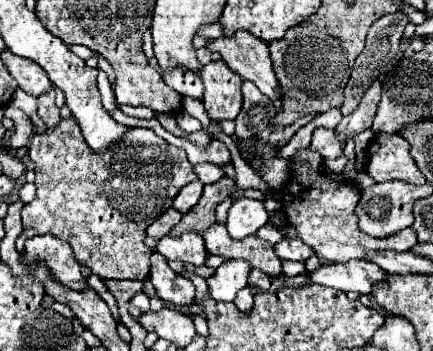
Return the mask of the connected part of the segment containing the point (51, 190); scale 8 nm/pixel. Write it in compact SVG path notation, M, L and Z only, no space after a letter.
M72 116L62 118L54 128L46 128L42 134L34 134L28 156L34 162L36 196L22 210L24 228L34 228L38 234L52 234L58 240L68 242L74 250L74 258L102 280L116 278L142 282L148 278L152 250L144 244L146 228L172 206L172 200L188 182L198 180L186 152L158 138L152 130L132 128L104 154L96 154L86 146L80 126Z

